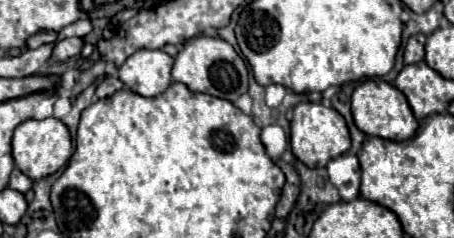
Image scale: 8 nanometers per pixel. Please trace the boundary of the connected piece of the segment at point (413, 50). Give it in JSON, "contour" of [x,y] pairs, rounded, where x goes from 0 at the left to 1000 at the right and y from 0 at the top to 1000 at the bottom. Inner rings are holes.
{"contour":[[[914,143],[901,160],[892,193],[892,269],[914,269],[936,244],[936,151]]]}

